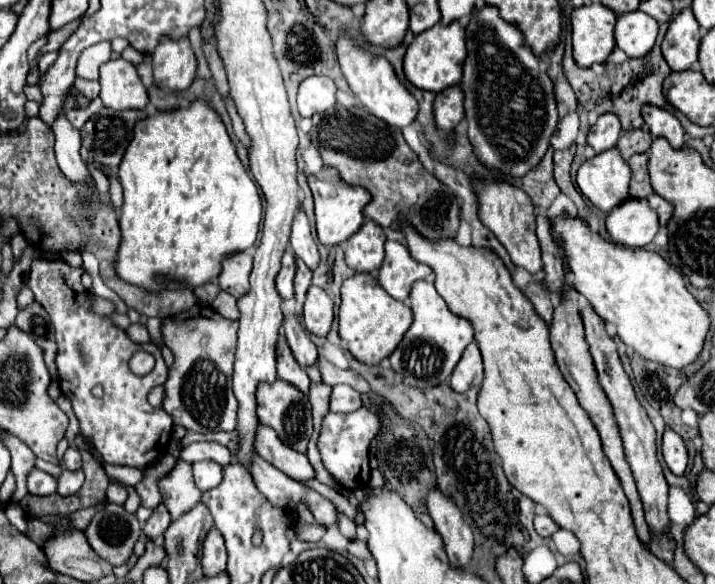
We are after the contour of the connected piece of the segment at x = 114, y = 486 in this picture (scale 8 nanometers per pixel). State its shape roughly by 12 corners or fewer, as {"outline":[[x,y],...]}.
{"outline":[[110,482],[108,502],[122,506],[128,490],[120,482]]}

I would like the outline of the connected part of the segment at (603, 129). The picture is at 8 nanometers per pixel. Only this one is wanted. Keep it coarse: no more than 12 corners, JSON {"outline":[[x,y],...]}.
{"outline":[[612,114],[598,116],[588,132],[596,154],[616,146],[620,120]]}

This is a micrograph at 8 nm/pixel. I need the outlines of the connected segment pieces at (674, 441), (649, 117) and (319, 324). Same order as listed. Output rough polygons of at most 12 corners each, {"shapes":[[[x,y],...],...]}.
{"shapes":[[[670,428],[664,432],[662,456],[672,474],[688,468],[688,448]],[[648,106],[642,116],[654,138],[684,146],[684,130],[670,112]],[[310,286],[304,328],[320,338],[332,328],[332,298]]]}

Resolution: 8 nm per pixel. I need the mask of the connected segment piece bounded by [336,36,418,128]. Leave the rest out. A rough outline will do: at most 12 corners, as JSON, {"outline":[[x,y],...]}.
{"outline":[[346,36],[338,60],[364,108],[394,128],[414,124],[416,98],[390,62]]}

